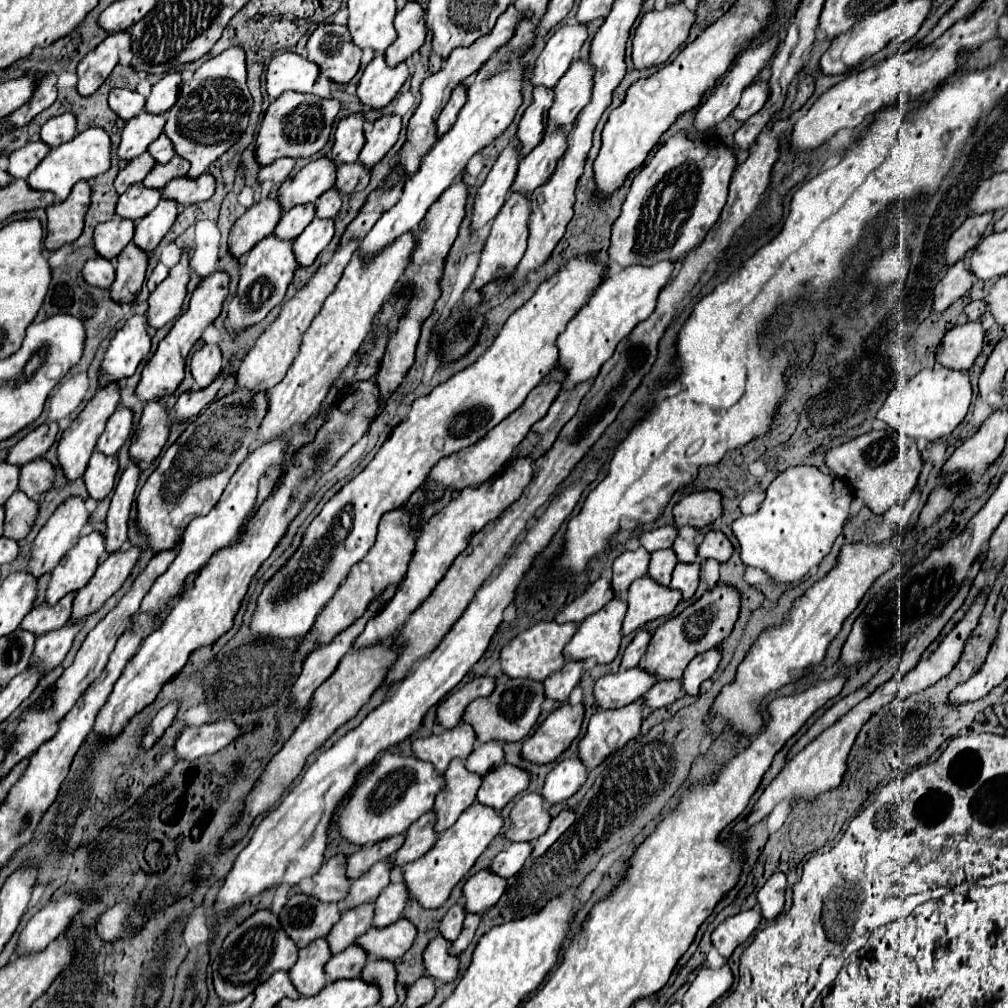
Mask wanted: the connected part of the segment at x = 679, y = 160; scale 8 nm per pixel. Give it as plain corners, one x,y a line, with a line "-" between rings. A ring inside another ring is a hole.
683,130
665,140
631,182
621,216
613,224
609,260
627,268
631,264
651,266
661,260
677,262
689,254
719,218
735,166
737,158
731,150
711,150
709,142
689,138

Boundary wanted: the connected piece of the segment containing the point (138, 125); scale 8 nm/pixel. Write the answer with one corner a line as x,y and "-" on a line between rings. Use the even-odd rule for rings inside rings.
141,112
131,122
127,122
117,148
119,160
131,162
135,156
145,152
147,146
163,132
163,124
165,116
151,116
147,112

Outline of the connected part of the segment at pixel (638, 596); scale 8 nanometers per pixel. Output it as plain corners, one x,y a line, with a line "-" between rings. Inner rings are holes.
643,576
631,584
627,602
629,610
623,620
623,634
631,634
651,620
669,616
679,604
679,592
671,592

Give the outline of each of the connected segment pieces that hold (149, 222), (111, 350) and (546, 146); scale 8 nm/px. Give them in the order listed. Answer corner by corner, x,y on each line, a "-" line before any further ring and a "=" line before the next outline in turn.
161,200
159,206
153,212
149,212
143,220
139,220
139,224
135,226
133,244
145,252
153,252
173,226
175,218
177,218
175,204
167,204
167,200
=
145,314
129,318
109,342
105,358
99,366
99,386
103,388
111,382
119,384
121,380
133,376
139,362
149,354
149,348
151,336
=
563,132
545,134
541,144
535,148
535,152
531,152
531,156
527,156
527,160
519,162
517,176
515,176
509,192
519,192
525,196
531,196
531,192
535,188
543,186
551,178
563,152
565,152
565,134

